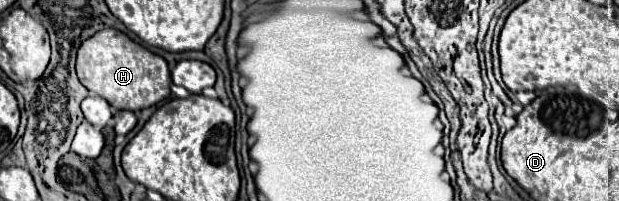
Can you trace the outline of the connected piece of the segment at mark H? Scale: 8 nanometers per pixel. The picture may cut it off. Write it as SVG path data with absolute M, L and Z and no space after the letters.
M114 28L96 32L80 44L76 74L90 92L102 96L112 108L118 110L138 112L170 98L172 80L166 60Z

